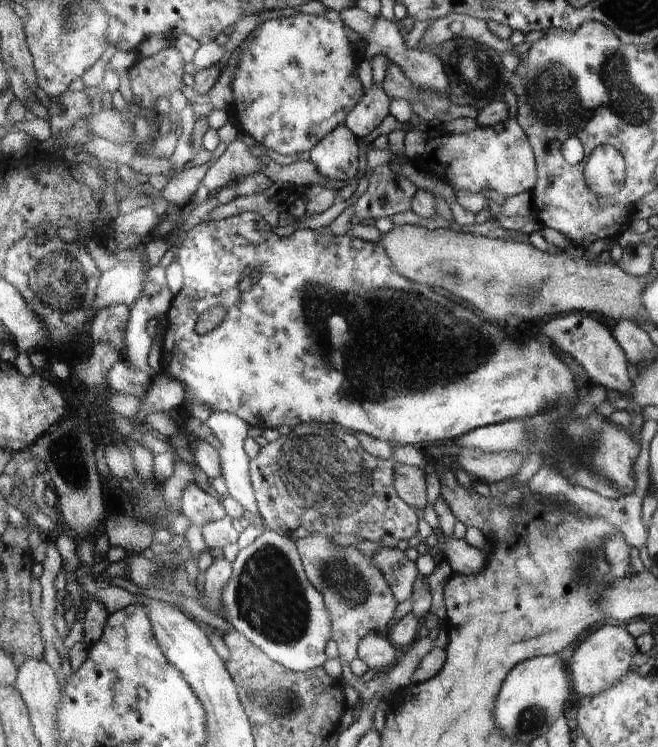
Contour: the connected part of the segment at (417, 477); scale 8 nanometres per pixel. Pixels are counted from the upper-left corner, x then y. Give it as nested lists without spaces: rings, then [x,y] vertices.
[[[396,463],[394,466],[394,488],[409,505],[425,509],[426,472],[414,466]]]

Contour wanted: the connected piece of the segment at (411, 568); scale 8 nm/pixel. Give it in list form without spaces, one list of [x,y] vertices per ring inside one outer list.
[[[381,545],[372,556],[372,564],[383,572],[394,590],[395,599],[404,602],[411,598],[415,590],[415,582],[420,580],[416,562],[406,557],[406,553],[397,546]]]

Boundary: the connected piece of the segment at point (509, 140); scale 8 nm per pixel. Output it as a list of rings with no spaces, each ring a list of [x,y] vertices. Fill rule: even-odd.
[[[512,118],[496,126],[477,126],[468,134],[439,132],[436,138],[428,138],[425,143],[425,151],[416,156],[415,165],[430,177],[449,183],[457,191],[481,194],[482,190],[494,190],[507,198],[533,191],[539,178],[531,141],[519,121]]]

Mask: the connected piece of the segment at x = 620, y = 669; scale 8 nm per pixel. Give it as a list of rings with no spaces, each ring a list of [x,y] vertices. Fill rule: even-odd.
[[[605,622],[600,628],[593,629],[584,640],[580,641],[567,655],[568,668],[572,670],[572,684],[580,696],[598,696],[600,692],[610,691],[616,684],[628,676],[632,656],[636,654],[632,634],[626,634],[624,625]]]

